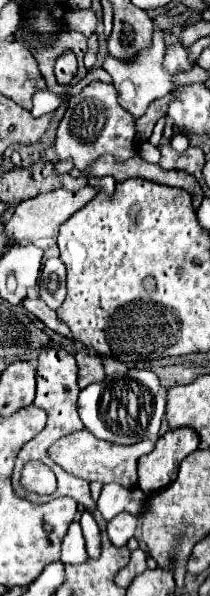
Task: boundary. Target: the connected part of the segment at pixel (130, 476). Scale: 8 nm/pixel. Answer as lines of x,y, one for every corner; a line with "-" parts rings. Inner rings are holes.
88,429
76,431
72,435
66,435
62,439
58,439
50,449
48,455
68,473
72,473
74,477
86,479
88,483
92,481
100,481
100,483
120,483
126,489
134,489
138,485
138,473
136,473
136,461
150,453
154,449
156,441
146,439
134,445
116,445
116,443
108,443
108,441
100,441
96,439

